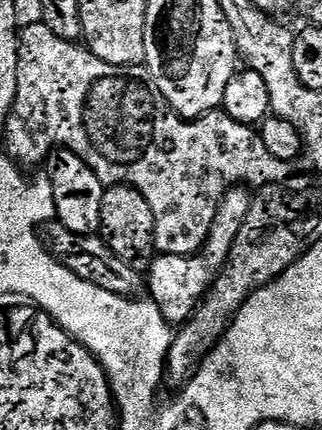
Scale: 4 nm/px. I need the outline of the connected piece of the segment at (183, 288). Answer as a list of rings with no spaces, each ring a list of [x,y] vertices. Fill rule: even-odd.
[[[243,186],[229,187],[220,199],[209,235],[199,253],[180,258],[175,255],[157,255],[149,263],[148,294],[149,299],[158,308],[163,320],[169,326],[180,326],[191,318],[196,307],[203,301],[204,295],[216,282],[218,275],[224,271],[233,248],[233,242],[241,231],[246,214],[251,206],[251,193]]]

